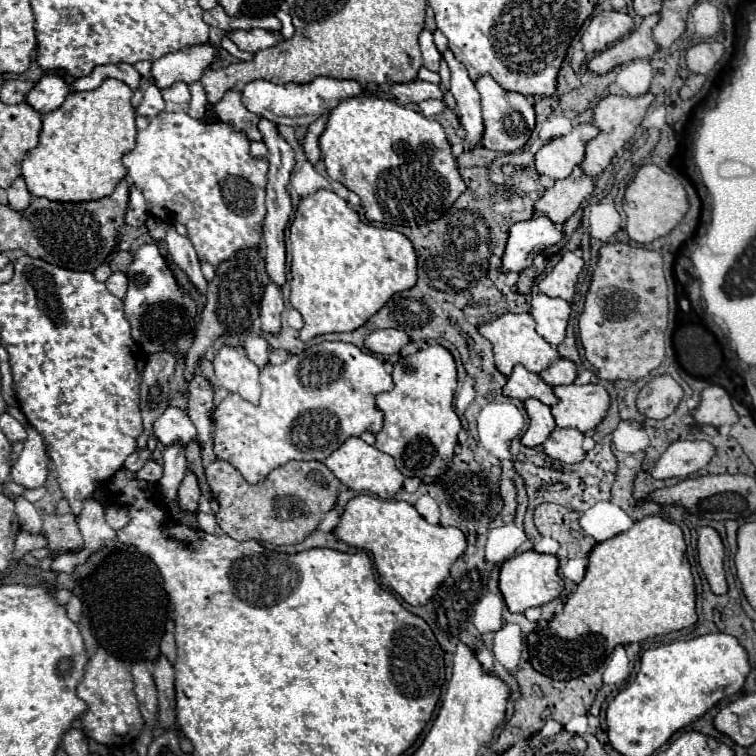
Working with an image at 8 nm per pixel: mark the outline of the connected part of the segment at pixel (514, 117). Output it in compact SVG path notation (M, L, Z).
M481 76L475 82L479 94L481 94L481 104L483 104L483 122L485 122L485 134L483 134L483 146L489 150L499 150L499 152L515 152L521 150L533 128L535 128L535 112L529 100L517 92L507 92L503 90L491 76Z

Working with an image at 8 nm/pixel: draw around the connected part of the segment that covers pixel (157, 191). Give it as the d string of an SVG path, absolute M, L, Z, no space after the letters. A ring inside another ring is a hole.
M161 112L151 118L145 130L137 132L137 144L123 154L127 178L143 192L147 210L163 222L179 222L187 228L197 258L217 268L221 262L233 260L245 248L261 246L261 226L265 220L265 184L267 184L267 158L255 158L249 152L245 132L235 130L227 122L195 120L185 112Z

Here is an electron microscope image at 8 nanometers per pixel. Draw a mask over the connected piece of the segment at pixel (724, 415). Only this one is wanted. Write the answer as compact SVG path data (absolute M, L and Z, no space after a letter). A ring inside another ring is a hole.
M709 386L701 394L701 402L693 418L699 424L711 424L715 428L723 424L735 424L739 420L737 412L731 406L731 396L721 386Z

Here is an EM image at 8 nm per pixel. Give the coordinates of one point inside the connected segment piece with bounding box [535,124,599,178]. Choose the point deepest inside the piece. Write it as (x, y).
(558, 158)

